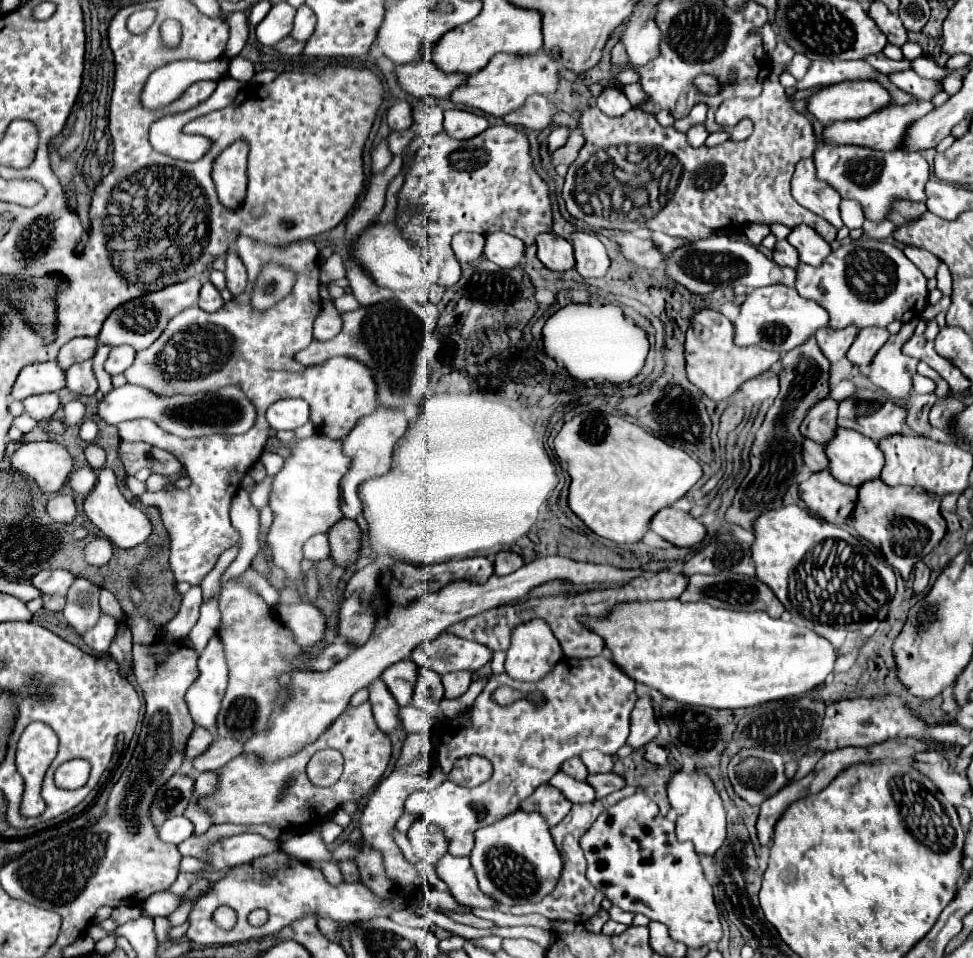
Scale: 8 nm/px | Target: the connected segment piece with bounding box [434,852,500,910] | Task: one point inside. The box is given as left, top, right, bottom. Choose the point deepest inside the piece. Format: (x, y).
(456, 871)

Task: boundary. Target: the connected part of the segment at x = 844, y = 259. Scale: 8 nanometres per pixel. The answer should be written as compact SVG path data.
M862 236L832 254L820 266L800 264L796 268L796 290L804 298L816 300L830 314L832 328L886 328L890 322L908 322L922 314L928 306L928 290L924 274L904 256L900 248L886 240L874 240Z

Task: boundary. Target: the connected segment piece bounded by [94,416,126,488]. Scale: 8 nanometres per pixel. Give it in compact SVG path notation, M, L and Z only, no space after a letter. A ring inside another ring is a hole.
M94 416L94 420L98 422L98 436L94 440L94 444L98 444L100 448L104 448L106 452L106 468L114 470L116 476L118 476L118 484L124 488L124 480L126 480L126 472L124 472L124 466L118 458L118 444L120 444L120 436L118 436L118 430L116 426L110 426L106 422L102 422L98 416Z

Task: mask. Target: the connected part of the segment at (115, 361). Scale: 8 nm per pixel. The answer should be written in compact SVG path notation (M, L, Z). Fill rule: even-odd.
M116 346L110 350L104 368L108 374L122 374L128 366L132 366L134 358L136 358L136 350L132 346Z

